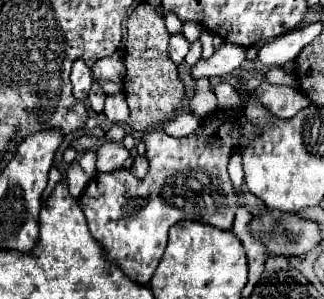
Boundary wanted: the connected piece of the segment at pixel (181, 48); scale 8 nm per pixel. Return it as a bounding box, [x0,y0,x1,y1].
[169,35,189,65]

